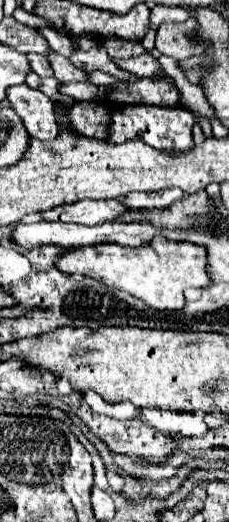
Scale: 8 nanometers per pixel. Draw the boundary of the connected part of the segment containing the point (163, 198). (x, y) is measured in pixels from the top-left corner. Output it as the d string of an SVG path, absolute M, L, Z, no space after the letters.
M165 189L161 193L127 193L121 203L127 205L127 209L163 209L181 195L181 189Z

